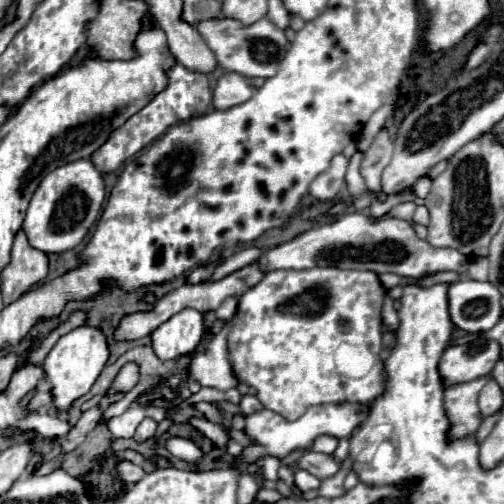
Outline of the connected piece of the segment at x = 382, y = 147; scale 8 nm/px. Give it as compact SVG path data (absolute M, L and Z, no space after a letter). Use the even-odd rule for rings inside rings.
M381 128L369 150L363 152L361 160L361 174L367 182L367 188L381 202L387 200L387 194L383 194L381 190L381 172L391 162L391 156L393 156L393 140L389 136L389 130Z

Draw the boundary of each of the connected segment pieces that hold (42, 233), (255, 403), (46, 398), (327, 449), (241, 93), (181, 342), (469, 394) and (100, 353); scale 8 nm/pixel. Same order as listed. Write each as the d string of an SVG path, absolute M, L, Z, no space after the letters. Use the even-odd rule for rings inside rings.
M81 158L55 168L41 180L39 188L35 190L29 202L27 216L23 222L29 244L47 254L75 248L99 218L103 200L105 200L103 178L89 158Z
M253 395L243 396L240 401L240 407L242 408L243 413L245 413L246 415L264 408L257 397Z
M39 388L39 392L29 400L27 404L27 412L35 412L43 406L49 406L51 404L51 396L49 396L49 390L47 388Z
M319 436L317 440L315 440L315 444L313 444L313 450L315 452L321 452L321 454L333 454L335 452L335 448L337 448L337 444L339 444L339 440L337 438L333 438L333 436Z
M235 72L223 74L213 90L213 108L233 108L249 100L253 92L255 88L251 88L243 76L237 76Z
M185 308L155 328L151 332L151 342L157 358L177 360L177 356L193 352L203 340L203 334L205 326L201 312Z
M487 376L445 388L445 410L451 420L451 430L449 430L451 438L461 438L477 432L481 424L477 396L485 384Z
M79 326L79 328L71 330L69 334L61 336L41 364L43 372L45 372L45 378L51 386L53 408L57 412L67 412L77 398L87 394L89 388L93 386L93 382L97 380L97 376L101 374L107 358L109 358L107 340L105 340L105 336L99 328Z

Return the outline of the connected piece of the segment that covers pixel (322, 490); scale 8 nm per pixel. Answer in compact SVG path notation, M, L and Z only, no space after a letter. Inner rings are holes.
M341 468L335 476L323 478L321 484L319 484L319 488L317 488L317 492L319 492L321 496L325 496L325 498L337 498L337 496L345 494L345 488L343 488L345 476L347 476L347 468Z

